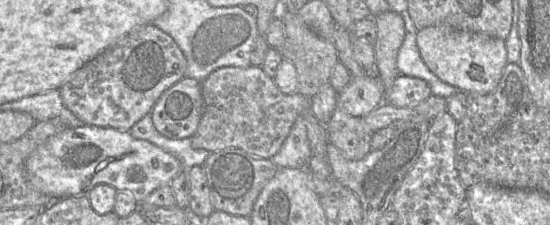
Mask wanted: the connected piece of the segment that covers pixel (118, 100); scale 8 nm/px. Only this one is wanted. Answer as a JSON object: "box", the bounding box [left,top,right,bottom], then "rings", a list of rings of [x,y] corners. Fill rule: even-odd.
{"box":[58,24,186,131],"rings":[[[146,24],[88,61],[58,90],[64,106],[82,125],[130,131],[167,89],[186,77],[186,70],[186,57],[173,38],[153,24]]]}

